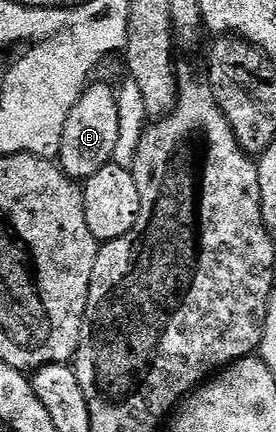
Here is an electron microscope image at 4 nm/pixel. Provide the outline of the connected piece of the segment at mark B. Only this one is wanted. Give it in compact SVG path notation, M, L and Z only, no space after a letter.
M87 84L77 103L72 107L64 127L62 138L58 143L56 154L57 164L63 173L74 178L79 183L84 183L100 167L111 164L116 151L117 136L120 134L120 117L117 115L118 100L113 88L106 85Z

